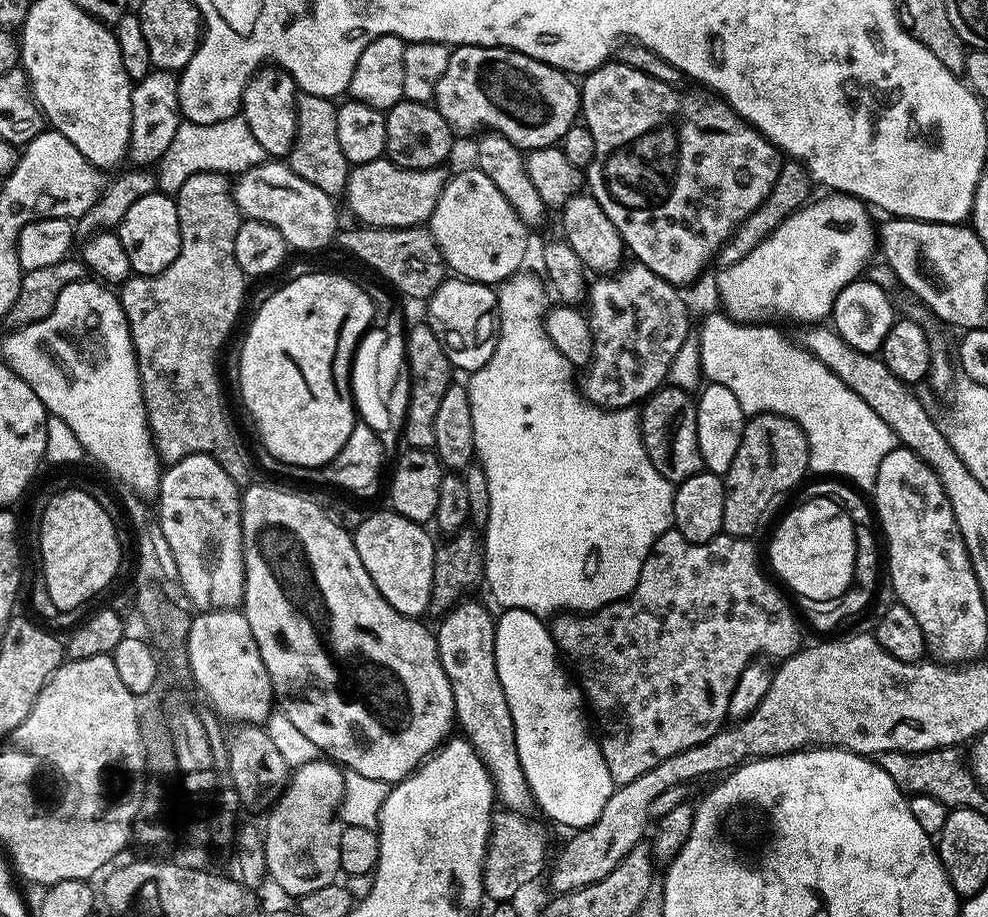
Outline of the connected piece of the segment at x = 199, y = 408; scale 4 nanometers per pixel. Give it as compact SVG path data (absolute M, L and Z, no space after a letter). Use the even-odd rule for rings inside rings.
M203 172L186 178L186 182L182 182L182 186L174 194L176 209L178 210L178 226L180 227L180 253L178 258L174 258L174 262L170 262L170 266L166 266L166 270L162 270L156 276L133 275L119 285L118 295L134 342L144 405L148 411L148 428L152 432L153 440L156 441L156 452L159 454L161 461L165 465L170 465L178 463L179 460L187 456L206 454L214 457L219 464L224 465L226 474L230 474L230 478L237 486L247 486L254 480L254 476L252 476L252 456L248 453L248 448L244 445L244 440L240 437L240 432L236 429L231 414L224 410L224 388L220 385L220 368L216 365L216 359L220 356L220 347L227 342L228 335L231 334L232 327L235 326L236 319L239 318L240 311L244 308L246 277L244 271L238 266L238 258L234 258L234 238L238 238L238 226L242 222L242 217L236 199L232 196L233 187L233 181L222 172Z

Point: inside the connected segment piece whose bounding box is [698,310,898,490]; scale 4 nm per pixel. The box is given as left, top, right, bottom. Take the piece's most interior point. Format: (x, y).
(845, 437)

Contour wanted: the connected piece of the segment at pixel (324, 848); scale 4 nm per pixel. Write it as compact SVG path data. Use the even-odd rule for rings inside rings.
M317 758L299 765L291 773L288 787L267 813L268 821L262 824L267 875L293 898L305 896L313 890L335 883L340 872L338 842L342 827L339 817L342 801L344 801L344 772L341 765L327 758Z

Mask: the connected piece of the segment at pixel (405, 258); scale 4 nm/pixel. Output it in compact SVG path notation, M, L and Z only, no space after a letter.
M355 226L349 232L341 231L338 244L341 244L352 256L357 256L364 264L376 268L380 276L385 276L394 287L408 296L427 298L446 278L446 265L440 256L427 227L415 228L369 228Z

